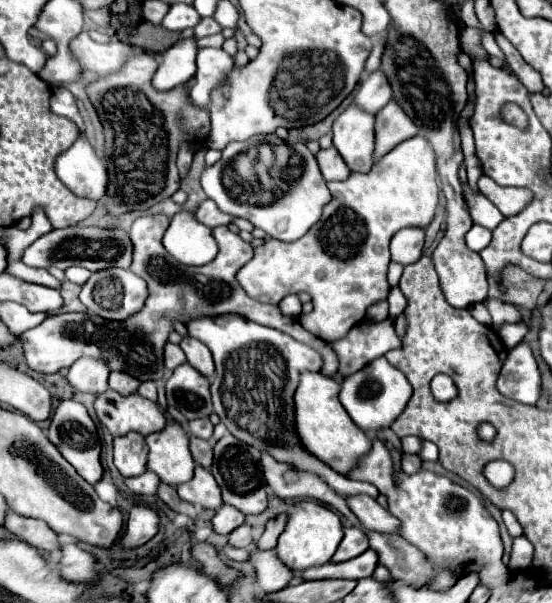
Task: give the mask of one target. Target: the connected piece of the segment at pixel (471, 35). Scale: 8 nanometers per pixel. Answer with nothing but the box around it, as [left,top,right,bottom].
[461,27,487,59]

